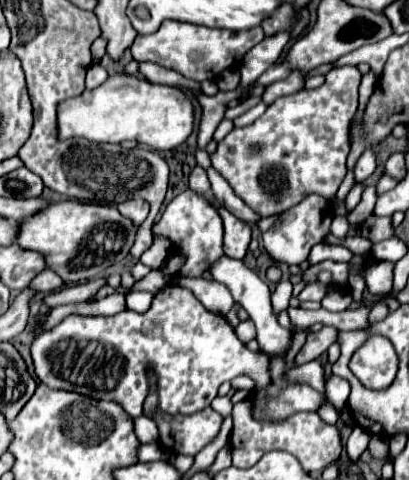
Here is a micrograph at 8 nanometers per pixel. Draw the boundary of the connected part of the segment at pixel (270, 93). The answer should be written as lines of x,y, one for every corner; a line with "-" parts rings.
298,70
293,71
286,79
266,86
262,101
269,105
277,98
294,94
304,88
305,79

